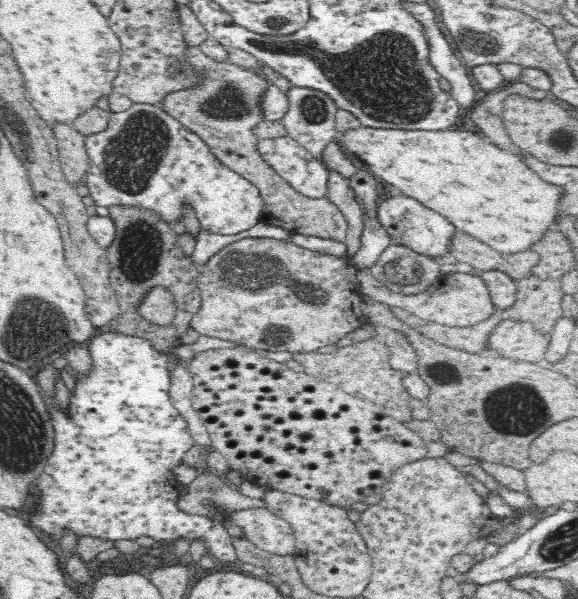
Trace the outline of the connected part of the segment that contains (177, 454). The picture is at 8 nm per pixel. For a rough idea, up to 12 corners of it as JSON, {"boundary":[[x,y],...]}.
{"boundary":[[103,329],[28,522],[58,541],[198,541],[172,470],[195,442],[169,352]]}

